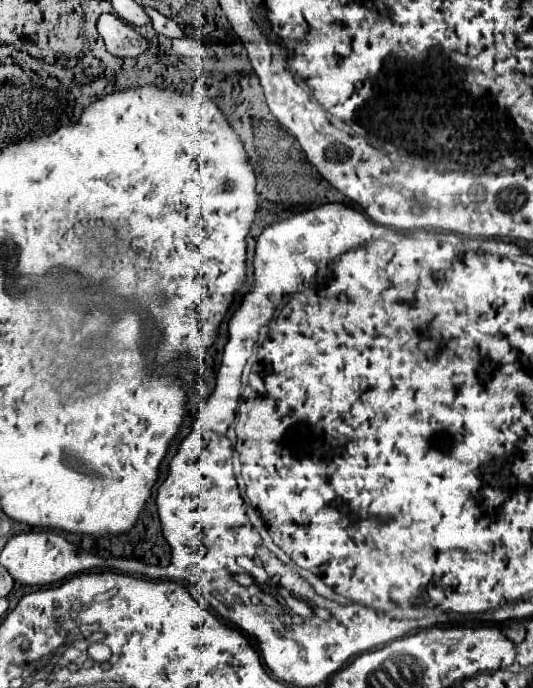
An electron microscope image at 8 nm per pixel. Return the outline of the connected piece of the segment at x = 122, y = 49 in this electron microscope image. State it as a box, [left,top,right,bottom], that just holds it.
[97,14,147,58]

